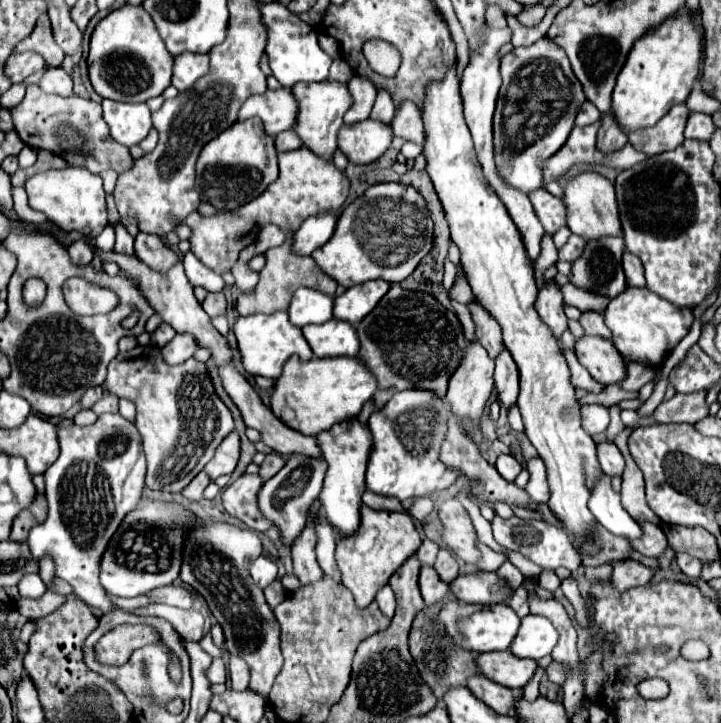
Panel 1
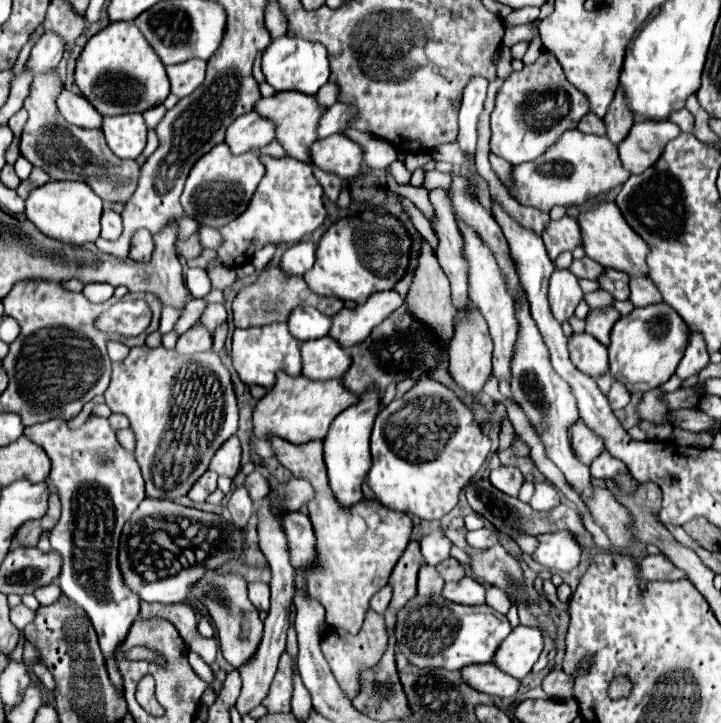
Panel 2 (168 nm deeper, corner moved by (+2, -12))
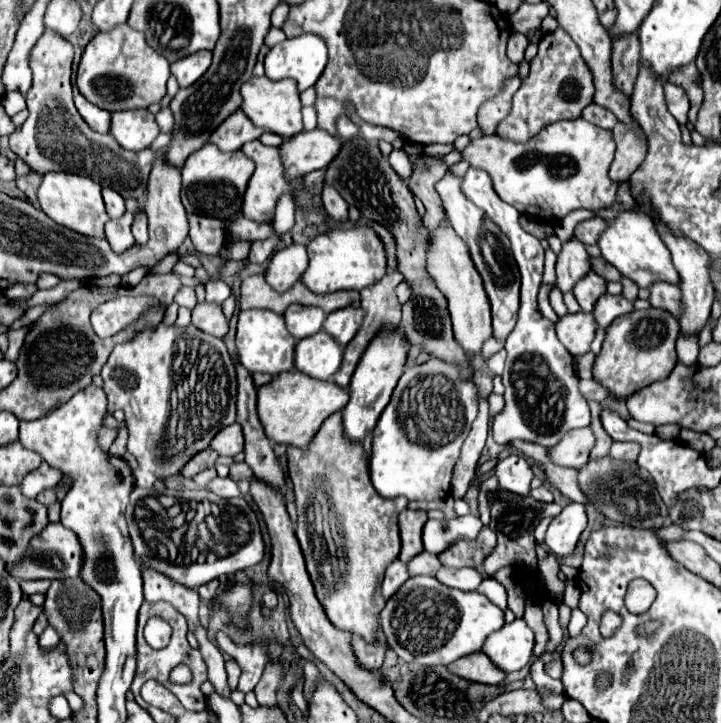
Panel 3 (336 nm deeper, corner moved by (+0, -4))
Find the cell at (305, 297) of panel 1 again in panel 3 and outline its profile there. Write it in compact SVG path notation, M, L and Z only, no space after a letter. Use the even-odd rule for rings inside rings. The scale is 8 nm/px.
M291 304L287 308L287 312L283 314L289 332L297 340L301 340L305 336L313 336L315 332L319 332L323 328L325 316L327 314L321 308L317 308L317 306L301 306L301 304Z

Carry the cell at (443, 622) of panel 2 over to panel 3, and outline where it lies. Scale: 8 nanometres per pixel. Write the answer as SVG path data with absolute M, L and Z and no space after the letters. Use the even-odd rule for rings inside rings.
M429 576L409 578L387 600L379 616L389 648L393 648L405 662L421 666L447 666L467 654L481 652L489 634L505 624L503 610L483 594L447 588L437 578Z

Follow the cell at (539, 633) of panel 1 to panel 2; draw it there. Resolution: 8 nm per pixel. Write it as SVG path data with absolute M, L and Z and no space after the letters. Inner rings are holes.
M517 626L511 630L507 640L499 644L499 652L495 652L493 664L501 668L505 674L523 680L531 672L541 650L543 650L541 632L537 628Z

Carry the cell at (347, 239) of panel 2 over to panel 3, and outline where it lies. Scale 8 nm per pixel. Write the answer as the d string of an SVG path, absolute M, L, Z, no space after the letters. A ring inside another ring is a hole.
M369 226L335 228L319 234L309 244L309 268L303 274L303 284L315 294L327 294L337 290L363 290L373 286L387 274L387 254L379 234Z

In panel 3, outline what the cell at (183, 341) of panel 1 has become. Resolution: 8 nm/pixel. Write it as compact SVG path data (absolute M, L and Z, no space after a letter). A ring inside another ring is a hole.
M201 302L193 308L193 326L205 334L211 334L215 338L223 338L229 330L229 322L221 312L221 306Z

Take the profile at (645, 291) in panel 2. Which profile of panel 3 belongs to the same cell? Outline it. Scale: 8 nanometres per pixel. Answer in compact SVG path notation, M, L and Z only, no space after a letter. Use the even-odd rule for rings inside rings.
M653 282L649 286L649 302L651 306L657 306L657 308L665 308L669 312L673 312L673 316L677 316L677 312L681 312L677 308L677 304L681 304L681 292L677 292L677 286L675 284L669 284L669 282Z

